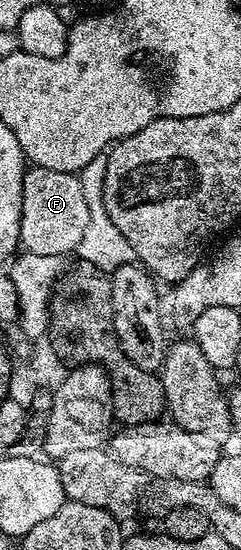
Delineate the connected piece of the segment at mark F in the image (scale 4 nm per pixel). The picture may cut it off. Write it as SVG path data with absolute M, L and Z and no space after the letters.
M30 165L23 176L23 204L21 205L21 246L30 250L33 258L56 258L58 256L72 255L76 251L79 240L83 240L83 232L89 223L89 209L87 200L83 200L83 188L81 180L77 174L68 174L67 172L55 172L55 168L43 168L42 166Z

